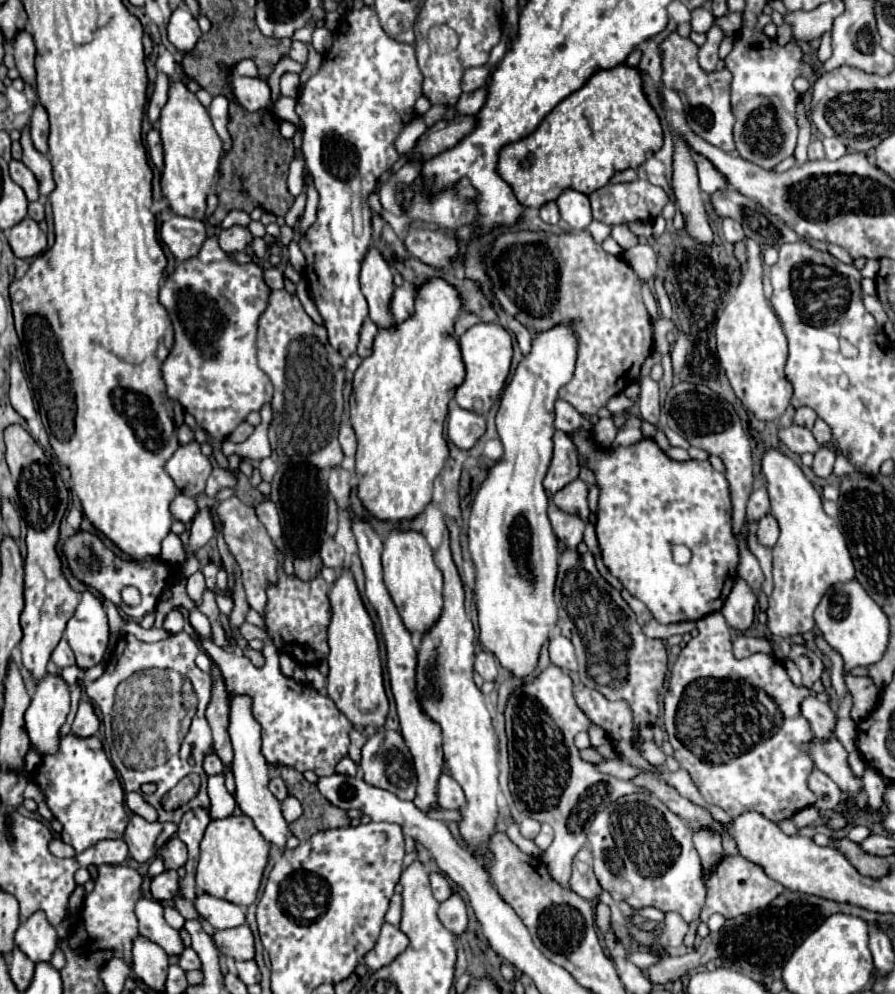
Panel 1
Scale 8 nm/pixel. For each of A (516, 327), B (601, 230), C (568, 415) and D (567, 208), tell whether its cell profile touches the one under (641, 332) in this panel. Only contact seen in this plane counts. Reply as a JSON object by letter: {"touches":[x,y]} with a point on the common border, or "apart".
{"A":{"touches":[522,323]},"B":{"touches":[592,237]},"C":{"touches":[574,407]},"D":{"touches":[578,230]}}

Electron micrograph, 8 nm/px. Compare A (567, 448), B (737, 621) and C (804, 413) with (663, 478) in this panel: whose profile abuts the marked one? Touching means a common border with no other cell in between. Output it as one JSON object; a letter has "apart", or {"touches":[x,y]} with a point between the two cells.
{"A":{"touches":[577,448]},"B":{"touches":[728,594]},"C":"apart"}

